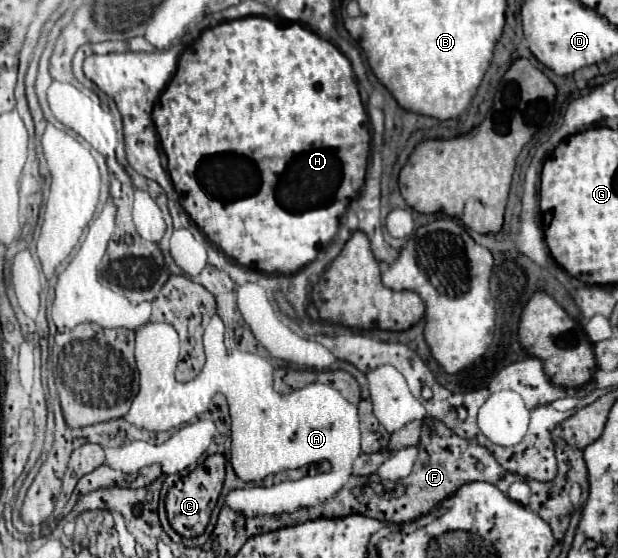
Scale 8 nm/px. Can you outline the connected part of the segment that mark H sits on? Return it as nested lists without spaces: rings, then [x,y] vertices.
[[[247,16],[231,22],[221,22],[213,28],[201,32],[199,40],[185,48],[179,68],[159,98],[159,106],[155,110],[155,126],[161,138],[163,152],[167,156],[167,168],[175,190],[179,194],[179,202],[189,214],[189,218],[207,234],[207,238],[219,246],[229,258],[239,262],[241,266],[249,266],[253,270],[261,270],[267,274],[295,274],[305,264],[317,258],[319,248],[327,246],[339,230],[339,220],[345,214],[349,202],[359,194],[365,178],[367,158],[369,158],[369,122],[367,112],[363,108],[351,62],[343,56],[339,48],[331,42],[319,38],[315,32],[301,24],[291,24],[283,20],[269,20],[263,16]]]

